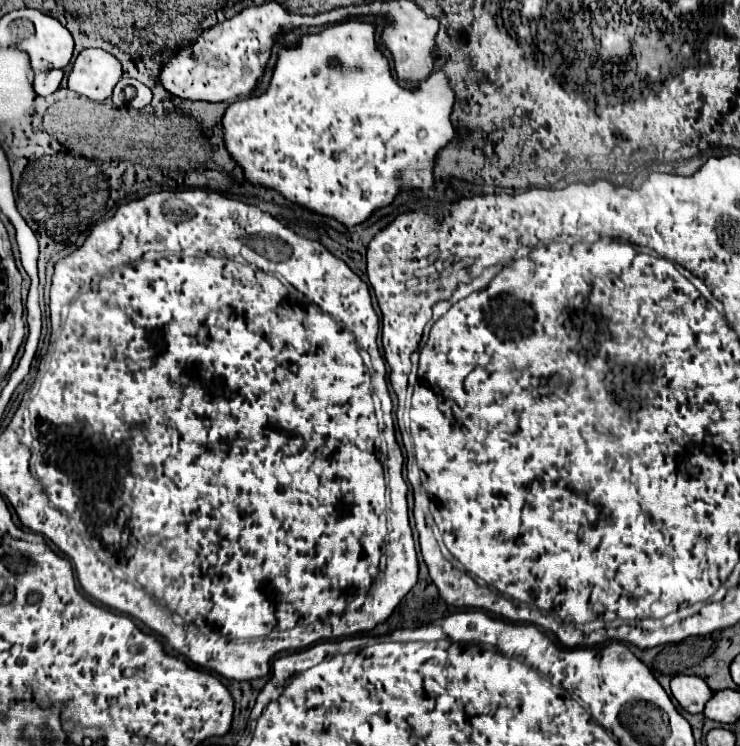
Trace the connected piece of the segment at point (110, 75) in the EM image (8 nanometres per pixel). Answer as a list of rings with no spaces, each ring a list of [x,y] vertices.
[[[84,49],[68,75],[68,89],[92,101],[104,101],[122,77],[122,65],[104,49]]]

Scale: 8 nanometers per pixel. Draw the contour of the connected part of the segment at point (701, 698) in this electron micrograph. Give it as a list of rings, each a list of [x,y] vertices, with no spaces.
[[[676,675],[670,681],[670,691],[678,705],[688,713],[702,713],[706,701],[712,697],[706,681],[696,675]]]

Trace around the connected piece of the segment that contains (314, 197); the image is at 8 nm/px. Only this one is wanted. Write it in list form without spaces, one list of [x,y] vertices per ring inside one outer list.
[[[346,19],[334,25],[328,25],[324,31],[320,33],[310,33],[310,35],[302,35],[300,41],[294,47],[284,47],[278,51],[278,61],[272,69],[272,79],[270,79],[270,87],[256,97],[248,97],[248,99],[240,99],[234,101],[232,105],[228,105],[228,109],[224,111],[222,117],[222,129],[224,129],[224,147],[230,153],[230,157],[234,159],[236,165],[242,167],[244,171],[244,179],[256,187],[264,187],[264,189],[272,189],[276,193],[280,193],[284,199],[312,211],[324,217],[332,217],[338,223],[342,223],[344,227],[354,227],[364,223],[376,209],[388,207],[402,191],[426,191],[426,193],[434,193],[436,185],[434,185],[434,165],[436,165],[436,155],[450,143],[458,143],[458,139],[462,137],[462,133],[470,135],[470,129],[458,129],[452,121],[450,115],[454,111],[454,103],[456,103],[456,93],[450,85],[450,79],[446,75],[446,71],[442,67],[438,67],[430,79],[422,81],[416,87],[402,87],[390,71],[390,63],[388,59],[382,55],[382,51],[378,51],[376,45],[376,23],[368,23],[368,21],[356,21],[356,19]]]

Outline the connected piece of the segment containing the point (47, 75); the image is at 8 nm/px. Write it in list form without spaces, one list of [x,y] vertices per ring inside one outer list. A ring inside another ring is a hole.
[[[44,71],[44,73],[36,75],[36,79],[34,79],[34,93],[40,95],[40,97],[52,95],[58,89],[62,77],[64,77],[62,71]]]

